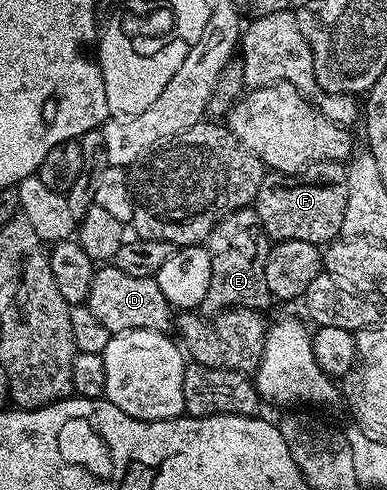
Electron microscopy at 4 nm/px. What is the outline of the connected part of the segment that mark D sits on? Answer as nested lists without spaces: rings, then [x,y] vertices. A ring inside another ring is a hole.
[[[101,266],[94,271],[87,307],[111,334],[132,328],[168,333],[175,324],[175,309],[163,298],[163,290],[159,290],[153,276],[132,277],[114,266]]]

